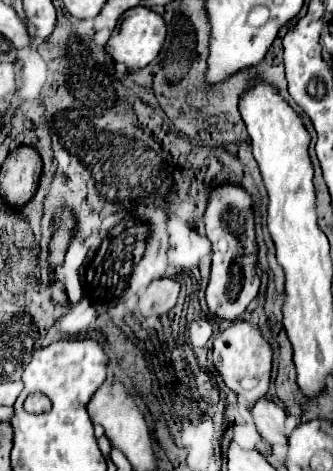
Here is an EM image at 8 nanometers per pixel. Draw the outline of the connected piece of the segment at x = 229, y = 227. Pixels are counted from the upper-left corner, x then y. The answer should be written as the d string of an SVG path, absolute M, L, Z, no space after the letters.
M236 186L216 188L210 196L204 222L206 236L210 238L214 250L210 282L206 288L206 304L218 318L234 322L244 314L246 306L256 298L260 288L260 276L256 274L256 238L250 194Z

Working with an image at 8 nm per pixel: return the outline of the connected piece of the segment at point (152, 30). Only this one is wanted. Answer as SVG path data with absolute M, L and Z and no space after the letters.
M134 6L124 12L120 24L114 28L108 46L116 62L128 68L144 68L162 48L164 20L156 12Z

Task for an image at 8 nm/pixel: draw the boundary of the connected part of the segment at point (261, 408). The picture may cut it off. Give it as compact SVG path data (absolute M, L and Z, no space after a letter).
M260 398L256 400L256 404L252 406L250 410L252 414L252 420L256 424L256 430L258 434L270 442L270 444L282 444L286 446L288 444L288 438L286 438L286 428L284 428L284 420L286 420L286 412L270 402L268 398Z

